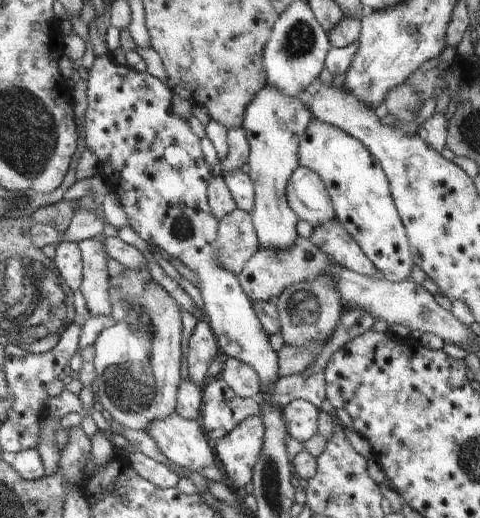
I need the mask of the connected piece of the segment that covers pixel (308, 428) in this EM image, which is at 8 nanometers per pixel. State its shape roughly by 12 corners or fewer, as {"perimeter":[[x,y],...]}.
{"perimeter":[[293,400],[282,409],[288,434],[302,444],[318,431],[319,408]]}

